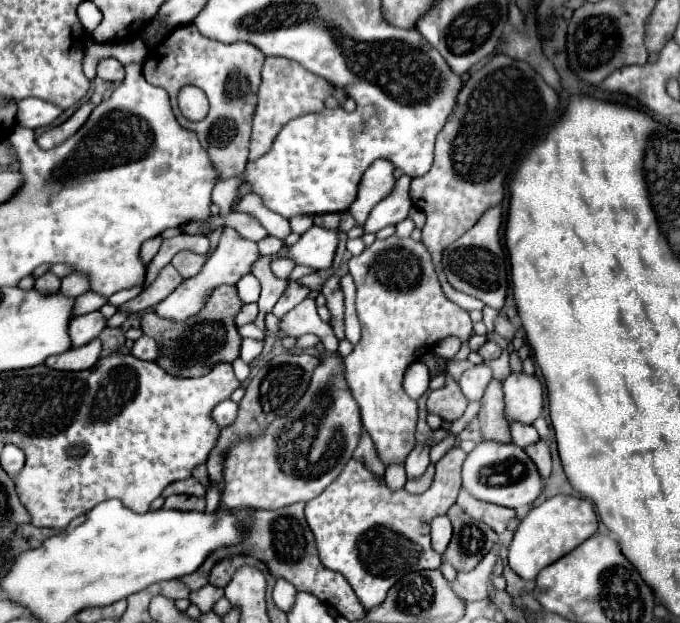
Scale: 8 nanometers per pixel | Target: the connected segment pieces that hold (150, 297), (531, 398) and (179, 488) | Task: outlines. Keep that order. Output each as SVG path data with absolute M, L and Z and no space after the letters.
M167 264L157 274L157 278L151 282L151 286L147 286L147 290L143 290L137 298L133 298L127 304L123 304L119 310L127 310L131 314L135 314L137 310L147 310L147 308L155 306L157 302L165 300L181 282L183 282L181 274L171 264Z
M511 372L505 382L505 418L533 424L543 412L543 384L535 374Z
M193 476L191 478L185 478L185 480L179 480L179 482L171 482L165 490L163 490L163 498L171 496L171 494L193 494L193 496L205 496L205 488L199 480L195 480Z

